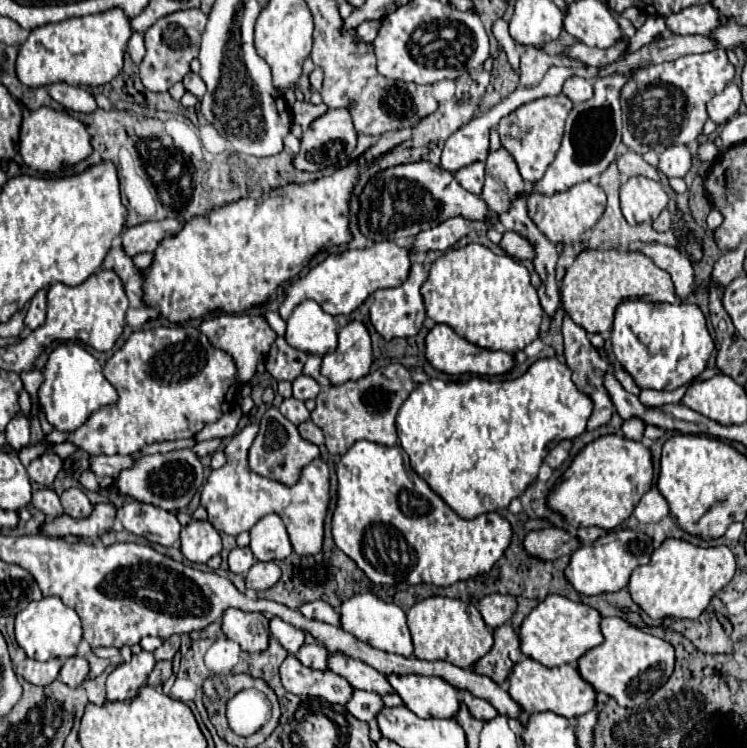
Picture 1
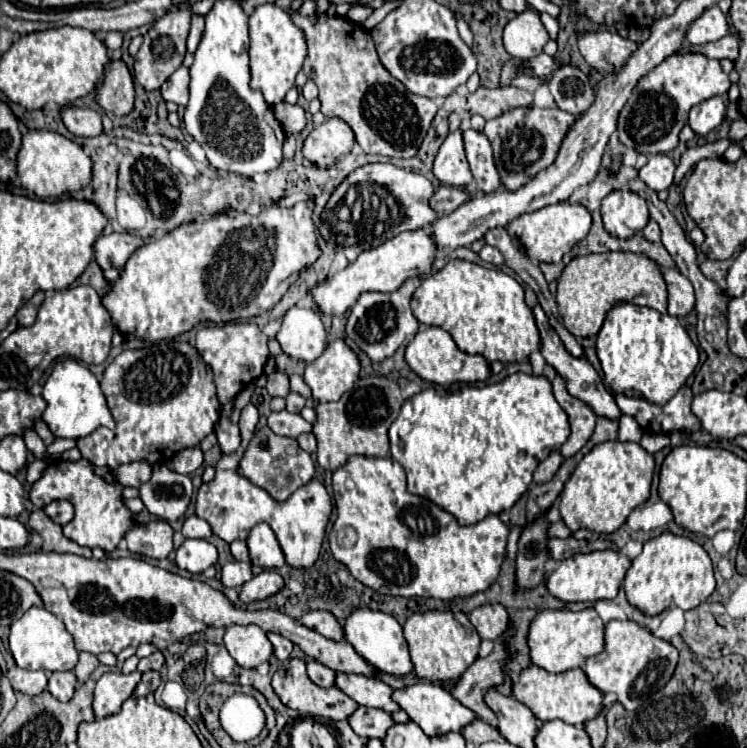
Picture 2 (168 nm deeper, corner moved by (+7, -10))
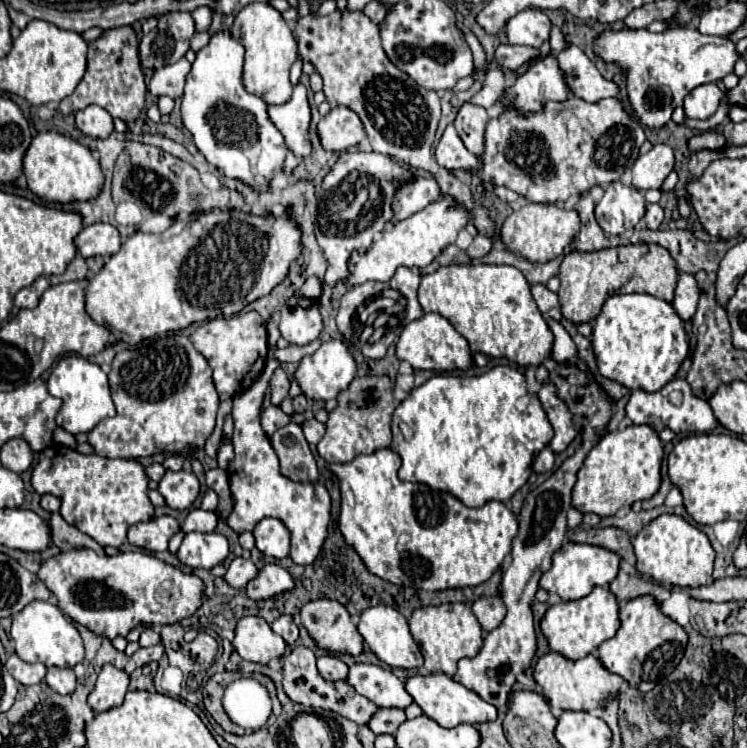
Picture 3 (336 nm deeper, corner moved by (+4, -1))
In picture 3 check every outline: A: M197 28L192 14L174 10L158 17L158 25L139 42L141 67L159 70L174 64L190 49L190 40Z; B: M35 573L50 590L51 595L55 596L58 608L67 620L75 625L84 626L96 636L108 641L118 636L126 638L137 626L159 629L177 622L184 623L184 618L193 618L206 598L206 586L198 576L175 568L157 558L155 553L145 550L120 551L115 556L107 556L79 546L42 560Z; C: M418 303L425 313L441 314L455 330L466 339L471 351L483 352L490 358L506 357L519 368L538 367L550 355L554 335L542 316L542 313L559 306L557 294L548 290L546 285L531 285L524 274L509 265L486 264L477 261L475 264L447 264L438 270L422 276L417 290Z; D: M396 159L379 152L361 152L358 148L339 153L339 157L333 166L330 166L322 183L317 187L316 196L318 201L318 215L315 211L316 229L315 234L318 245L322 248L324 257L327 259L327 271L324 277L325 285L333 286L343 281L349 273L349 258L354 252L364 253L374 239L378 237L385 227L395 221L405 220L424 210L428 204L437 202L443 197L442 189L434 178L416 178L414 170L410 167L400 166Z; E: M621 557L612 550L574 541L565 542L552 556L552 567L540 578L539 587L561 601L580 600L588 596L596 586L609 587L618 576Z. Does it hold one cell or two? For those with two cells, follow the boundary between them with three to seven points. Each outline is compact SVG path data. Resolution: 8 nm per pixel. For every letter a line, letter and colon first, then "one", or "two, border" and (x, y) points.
A: one
B: one
C: two, border (531, 285), (531, 296), (541, 313)
D: two, border (416, 178), (403, 182), (394, 191), (392, 207), (396, 219)
E: one

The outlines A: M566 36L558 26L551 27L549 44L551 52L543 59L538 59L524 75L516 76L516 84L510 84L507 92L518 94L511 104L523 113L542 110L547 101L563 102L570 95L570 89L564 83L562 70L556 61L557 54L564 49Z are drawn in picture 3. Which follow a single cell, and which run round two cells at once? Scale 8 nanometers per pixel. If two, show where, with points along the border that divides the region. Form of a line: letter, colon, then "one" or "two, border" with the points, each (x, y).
A: one

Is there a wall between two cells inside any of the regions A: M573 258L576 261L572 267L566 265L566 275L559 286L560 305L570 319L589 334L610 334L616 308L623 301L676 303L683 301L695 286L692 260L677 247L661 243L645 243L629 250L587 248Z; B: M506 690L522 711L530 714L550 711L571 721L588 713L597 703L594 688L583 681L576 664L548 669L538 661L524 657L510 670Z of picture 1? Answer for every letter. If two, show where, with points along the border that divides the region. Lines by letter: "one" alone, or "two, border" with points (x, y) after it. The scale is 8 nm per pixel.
A: two, border (637, 247), (640, 252), (669, 274), (675, 295), (680, 300)
B: one

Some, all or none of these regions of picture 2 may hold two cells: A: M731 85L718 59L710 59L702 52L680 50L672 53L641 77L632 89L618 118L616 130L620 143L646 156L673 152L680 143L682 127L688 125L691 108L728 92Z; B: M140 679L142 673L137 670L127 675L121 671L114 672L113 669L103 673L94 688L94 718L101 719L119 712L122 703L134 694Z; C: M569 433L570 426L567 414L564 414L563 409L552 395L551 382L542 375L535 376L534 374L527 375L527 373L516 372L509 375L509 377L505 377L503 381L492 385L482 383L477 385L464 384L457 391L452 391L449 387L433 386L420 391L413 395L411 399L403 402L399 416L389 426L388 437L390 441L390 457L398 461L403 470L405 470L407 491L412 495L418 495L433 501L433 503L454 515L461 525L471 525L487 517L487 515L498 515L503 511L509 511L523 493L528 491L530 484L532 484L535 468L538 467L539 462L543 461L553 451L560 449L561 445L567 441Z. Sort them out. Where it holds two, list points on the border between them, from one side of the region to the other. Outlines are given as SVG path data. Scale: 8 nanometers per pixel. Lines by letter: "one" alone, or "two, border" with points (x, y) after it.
A: one
B: one
C: one

